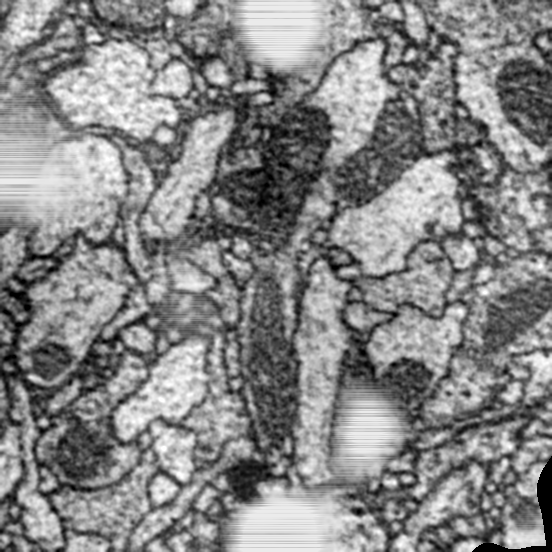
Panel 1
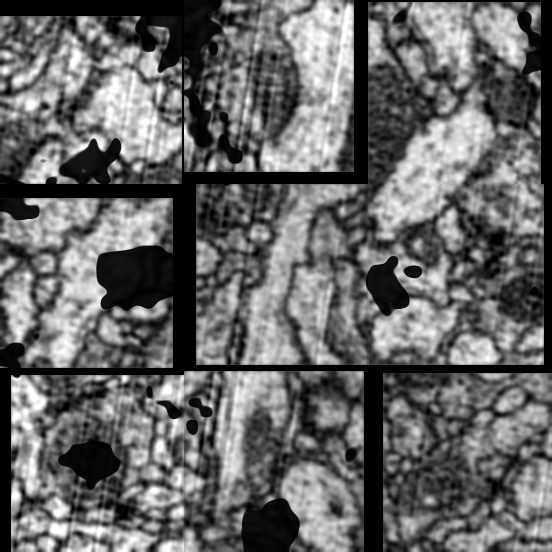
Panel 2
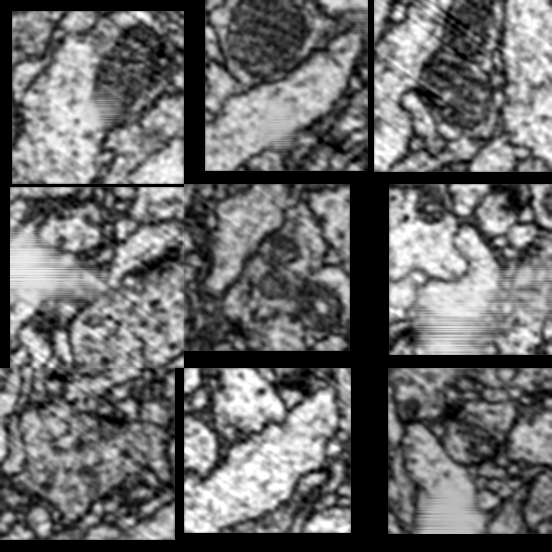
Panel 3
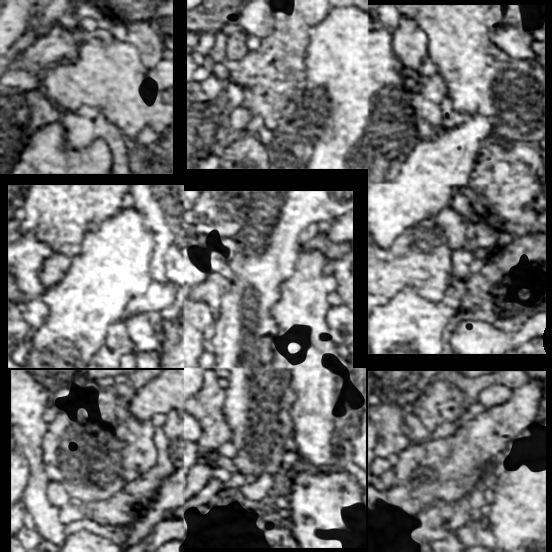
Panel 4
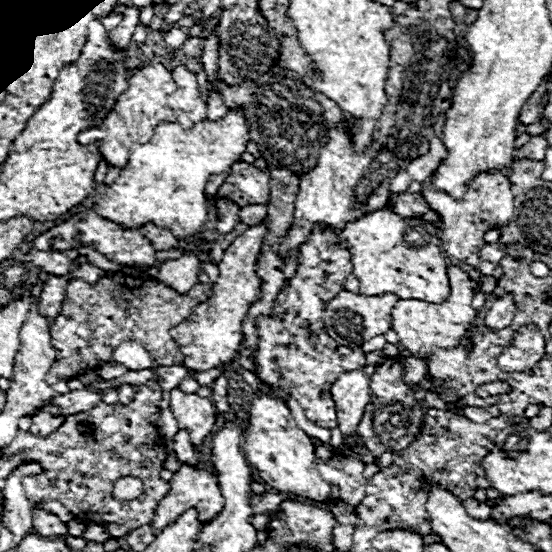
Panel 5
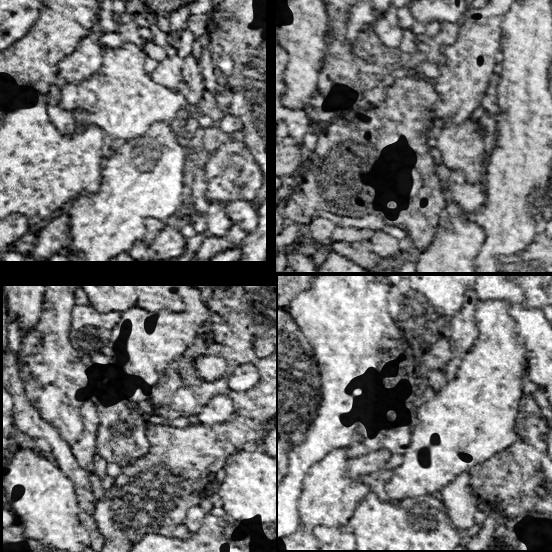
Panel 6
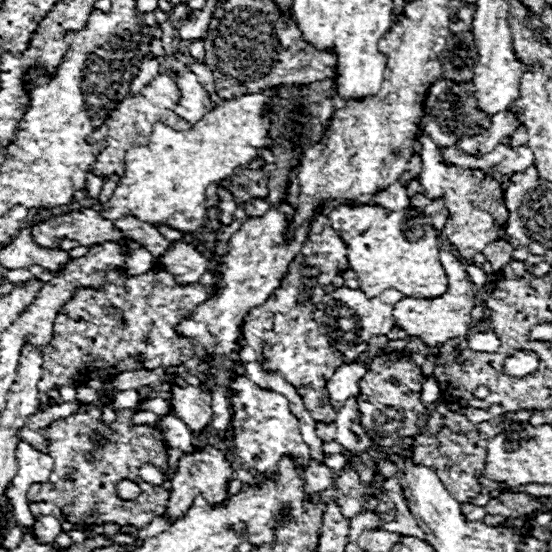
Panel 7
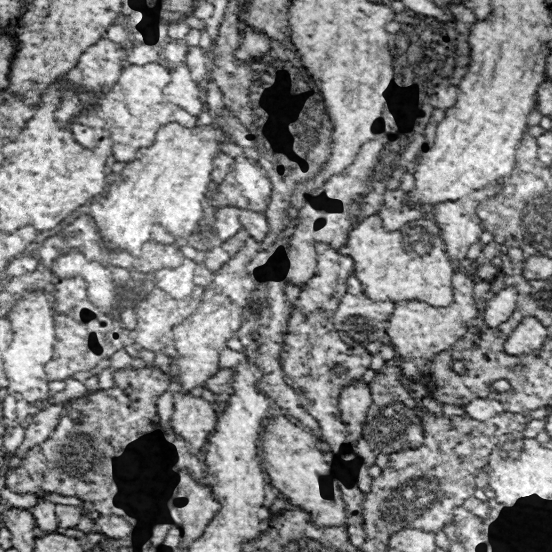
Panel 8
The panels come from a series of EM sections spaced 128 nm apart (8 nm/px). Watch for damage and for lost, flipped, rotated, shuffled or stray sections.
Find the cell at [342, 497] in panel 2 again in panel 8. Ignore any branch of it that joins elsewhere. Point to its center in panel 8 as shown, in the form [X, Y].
[292, 457]

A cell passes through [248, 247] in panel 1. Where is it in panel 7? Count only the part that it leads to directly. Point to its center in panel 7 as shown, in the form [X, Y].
[254, 208]

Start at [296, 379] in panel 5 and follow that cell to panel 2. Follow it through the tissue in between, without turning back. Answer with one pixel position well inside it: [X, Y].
[346, 336]

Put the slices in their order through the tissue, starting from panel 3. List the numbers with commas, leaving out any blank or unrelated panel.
3, 7, 5, 8, 6, 2, 4, 1

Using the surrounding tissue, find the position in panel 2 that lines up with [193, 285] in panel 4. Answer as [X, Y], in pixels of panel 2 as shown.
[221, 274]

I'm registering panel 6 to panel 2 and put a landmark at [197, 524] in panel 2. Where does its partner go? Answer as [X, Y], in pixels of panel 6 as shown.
[476, 242]

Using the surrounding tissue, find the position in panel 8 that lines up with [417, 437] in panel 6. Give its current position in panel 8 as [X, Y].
[416, 164]

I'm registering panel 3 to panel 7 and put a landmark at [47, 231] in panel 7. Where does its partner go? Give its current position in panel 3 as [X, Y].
[57, 233]

